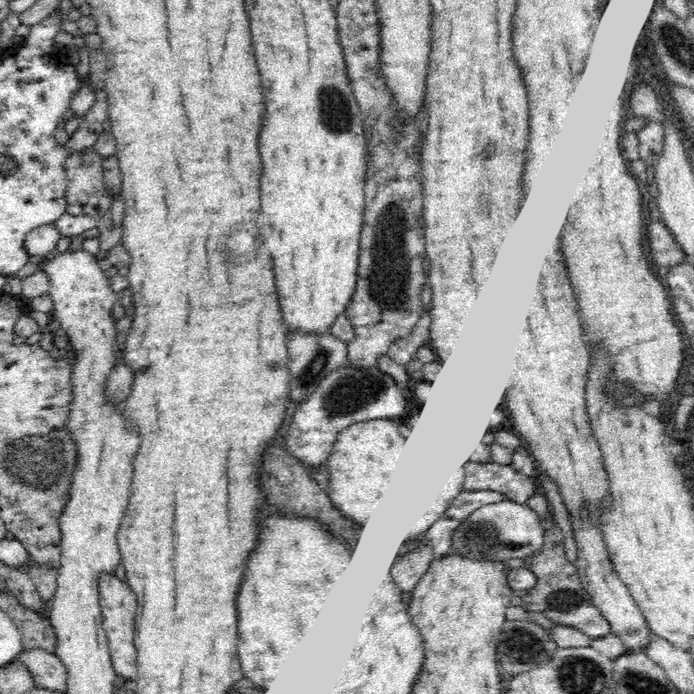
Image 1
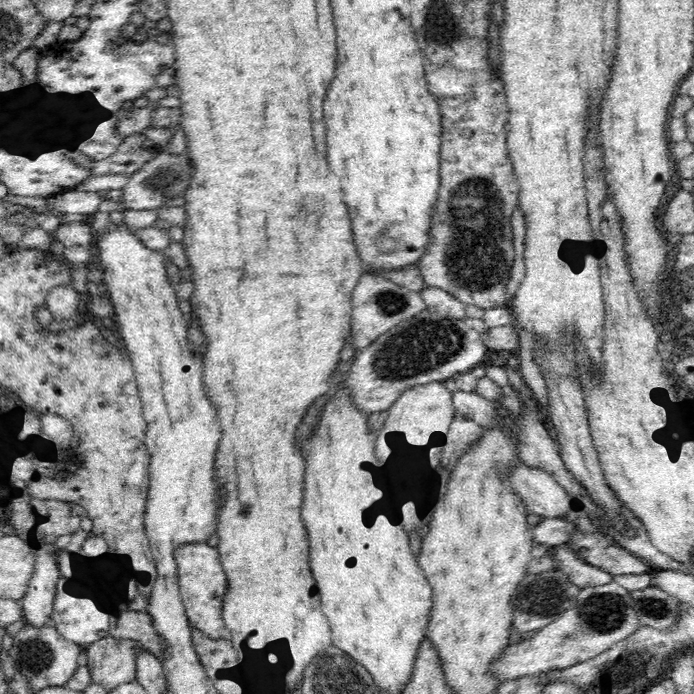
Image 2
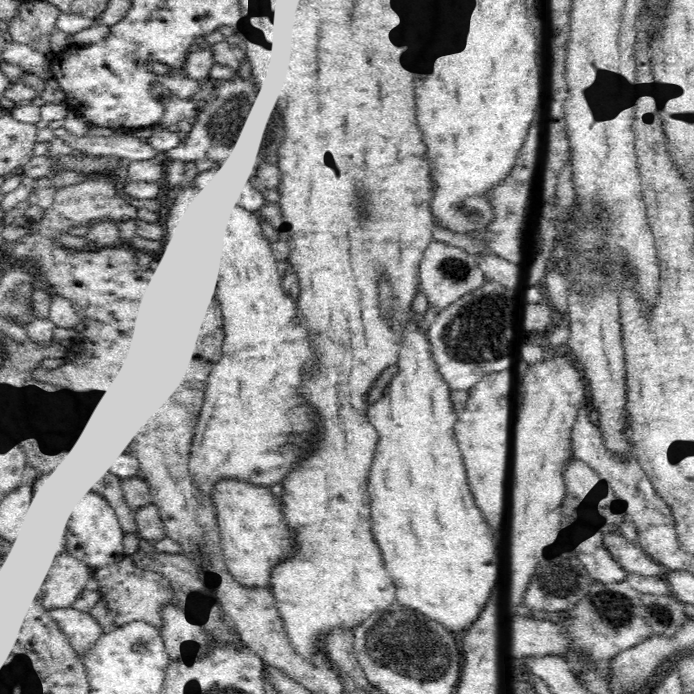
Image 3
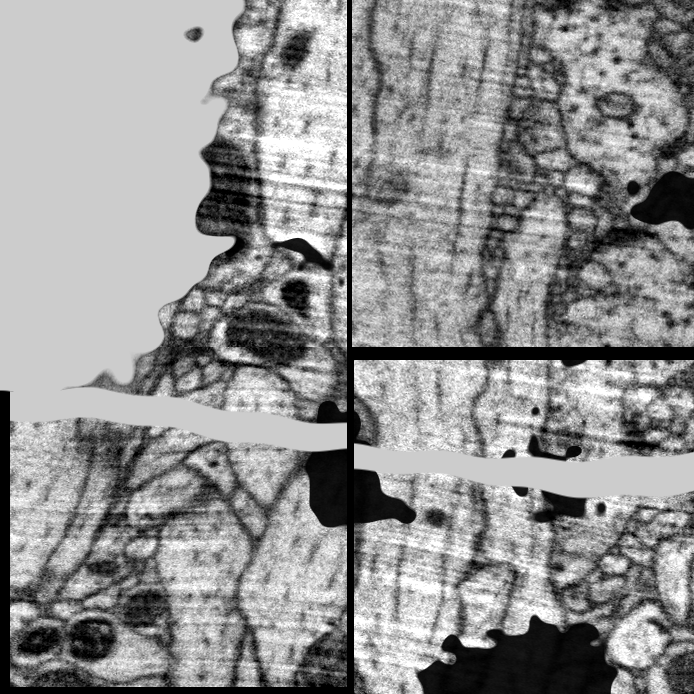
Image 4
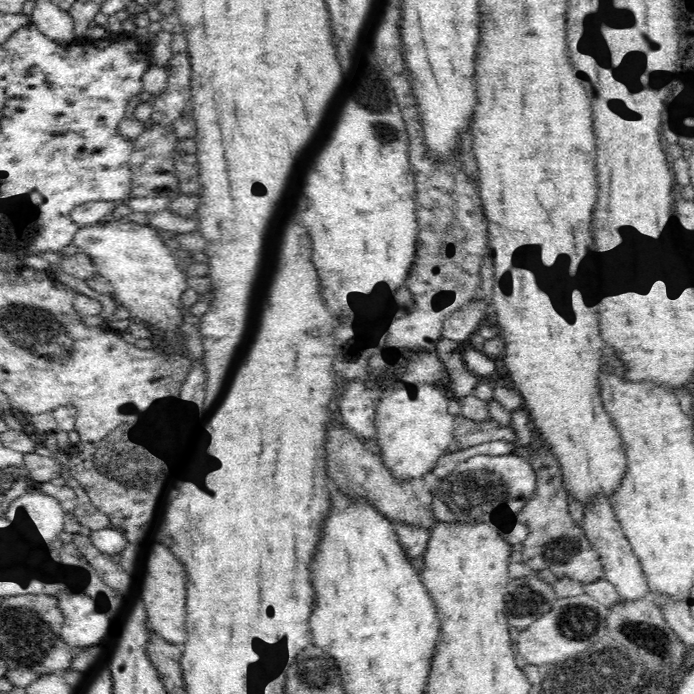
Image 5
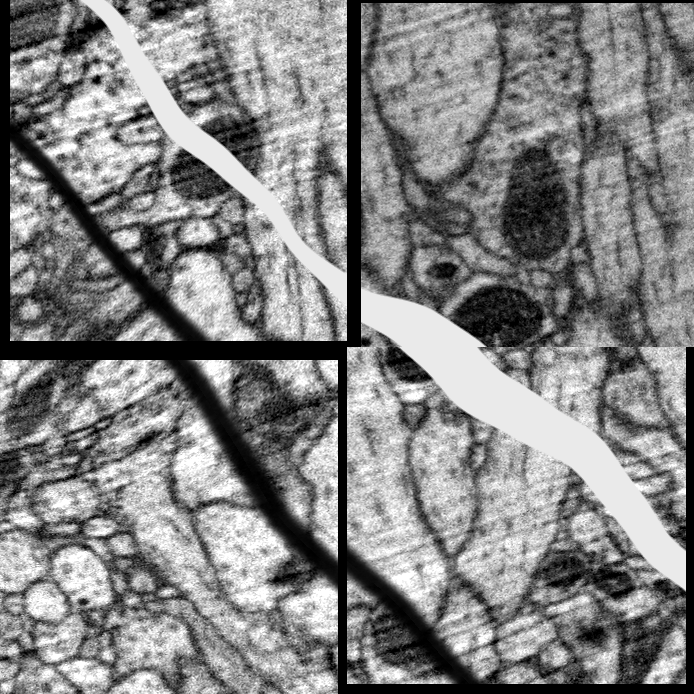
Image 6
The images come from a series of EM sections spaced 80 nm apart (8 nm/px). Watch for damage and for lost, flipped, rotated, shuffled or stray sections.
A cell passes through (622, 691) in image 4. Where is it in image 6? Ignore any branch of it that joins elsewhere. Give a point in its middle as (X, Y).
(147, 639)

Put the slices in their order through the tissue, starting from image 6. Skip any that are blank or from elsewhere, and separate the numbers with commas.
6, 3, 2, 4, 1, 5

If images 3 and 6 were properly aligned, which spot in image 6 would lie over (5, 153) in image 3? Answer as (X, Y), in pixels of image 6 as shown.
(19, 217)

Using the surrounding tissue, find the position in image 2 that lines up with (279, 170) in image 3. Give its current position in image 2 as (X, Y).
(192, 210)

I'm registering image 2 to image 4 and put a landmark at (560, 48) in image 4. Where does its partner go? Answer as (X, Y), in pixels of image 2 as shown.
(123, 84)

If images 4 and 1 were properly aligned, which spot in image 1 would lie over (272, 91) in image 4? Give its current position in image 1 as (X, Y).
(353, 150)

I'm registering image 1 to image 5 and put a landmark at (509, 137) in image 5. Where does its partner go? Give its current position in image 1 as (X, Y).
(453, 150)

